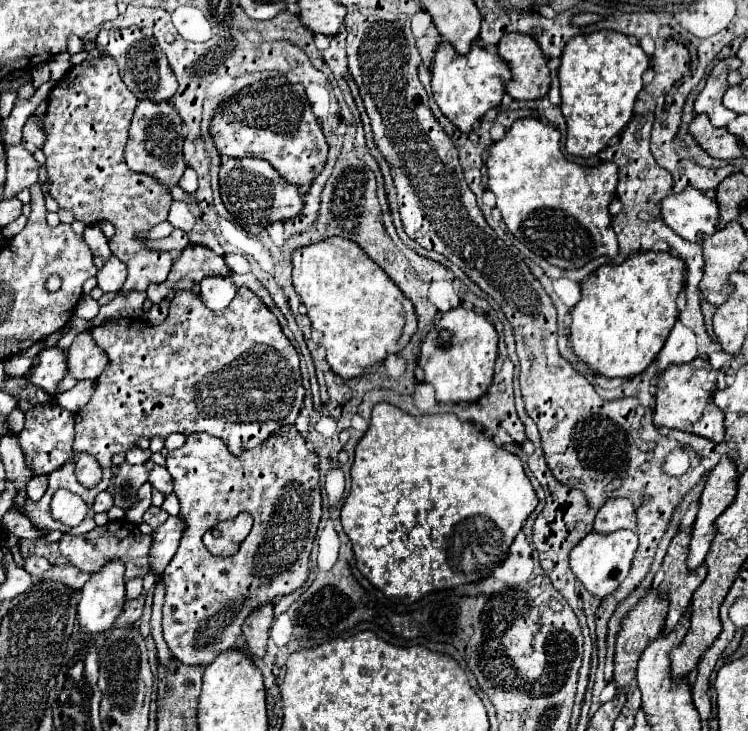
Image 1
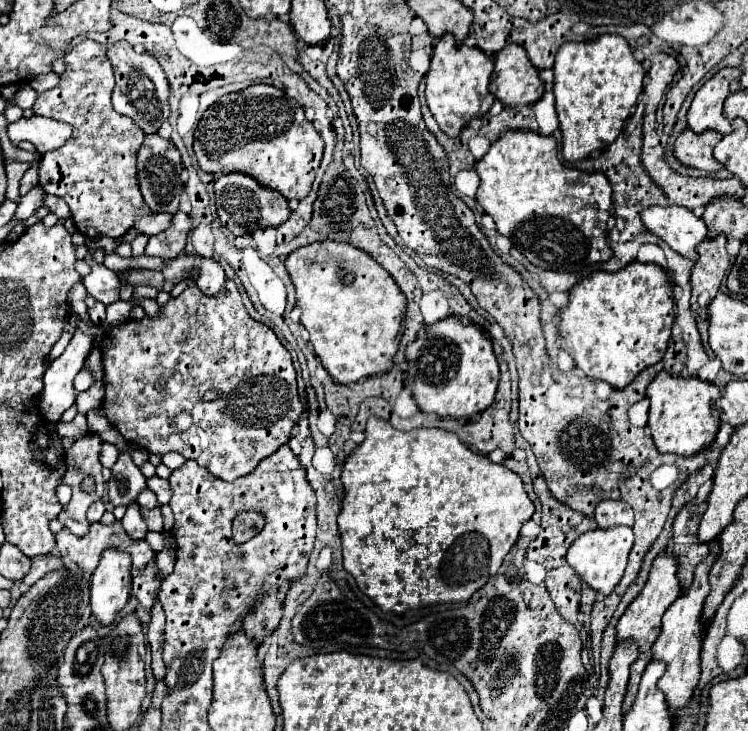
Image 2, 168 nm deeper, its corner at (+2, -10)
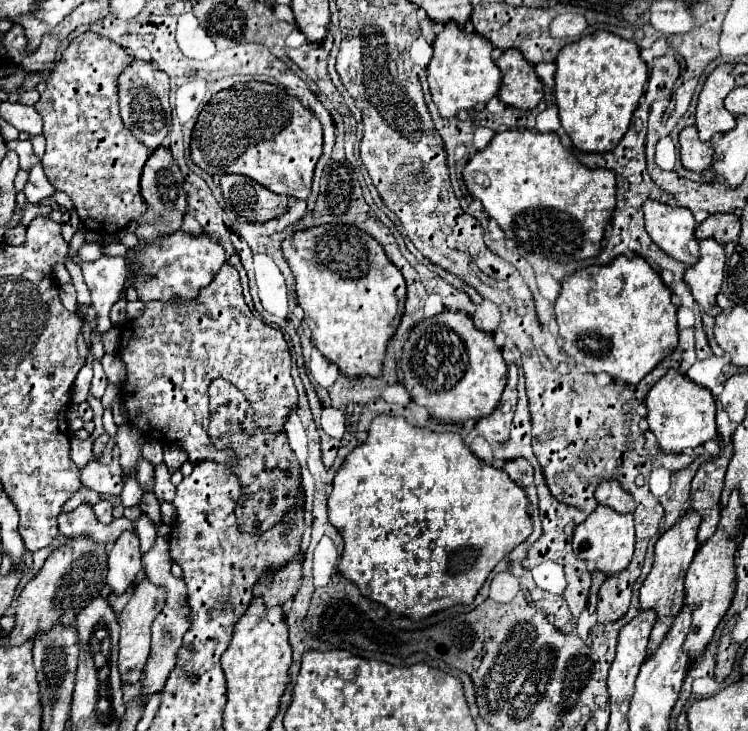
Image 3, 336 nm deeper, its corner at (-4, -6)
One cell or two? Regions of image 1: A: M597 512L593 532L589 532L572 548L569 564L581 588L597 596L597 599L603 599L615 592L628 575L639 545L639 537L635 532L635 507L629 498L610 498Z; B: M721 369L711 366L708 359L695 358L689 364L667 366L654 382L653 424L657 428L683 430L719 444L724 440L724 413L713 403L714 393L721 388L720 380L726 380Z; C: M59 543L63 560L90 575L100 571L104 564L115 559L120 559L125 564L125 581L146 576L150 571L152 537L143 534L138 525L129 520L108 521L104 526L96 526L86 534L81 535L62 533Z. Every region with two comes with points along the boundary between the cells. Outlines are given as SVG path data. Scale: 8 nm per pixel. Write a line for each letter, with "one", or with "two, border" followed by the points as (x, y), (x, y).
A: two, border (593, 531), (598, 531), (601, 534), (606, 534), (620, 528), (632, 529), (634, 531)
B: one
C: one

